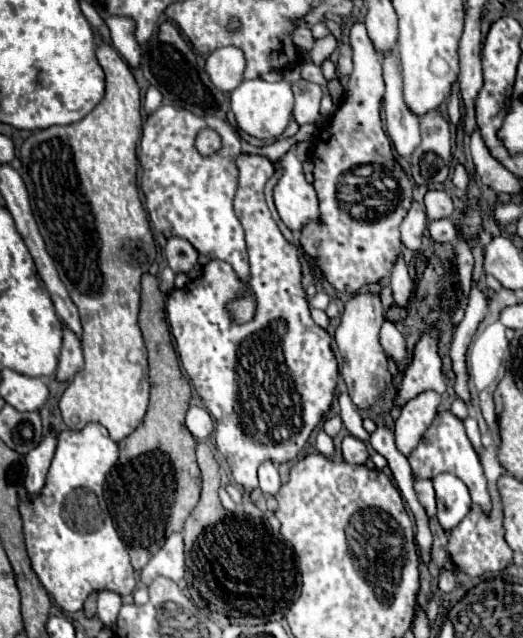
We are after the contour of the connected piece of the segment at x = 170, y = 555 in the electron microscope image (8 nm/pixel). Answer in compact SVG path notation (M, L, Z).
M172 533L166 537L164 545L150 557L146 567L140 571L140 581L150 585L154 577L164 575L172 581L180 581L184 577L184 545L182 533Z

